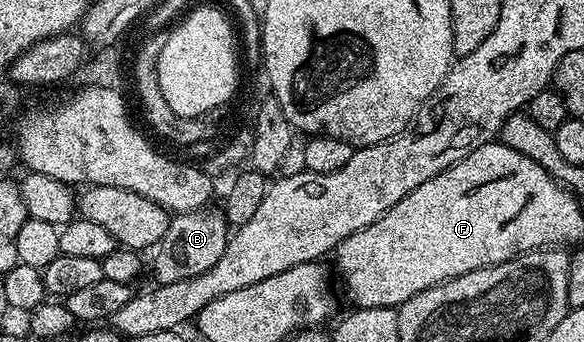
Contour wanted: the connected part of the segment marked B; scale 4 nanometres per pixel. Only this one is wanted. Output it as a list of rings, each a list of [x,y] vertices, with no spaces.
[[[206,205],[200,211],[183,211],[174,214],[169,220],[167,233],[163,233],[159,249],[152,252],[153,275],[158,284],[187,281],[207,273],[219,257],[223,257],[225,246],[229,243],[231,228],[225,219],[224,210]]]

